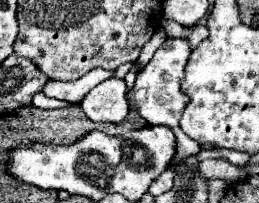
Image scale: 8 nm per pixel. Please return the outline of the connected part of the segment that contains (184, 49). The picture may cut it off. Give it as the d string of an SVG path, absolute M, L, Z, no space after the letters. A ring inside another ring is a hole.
M166 38L166 42L154 52L152 60L148 62L148 66L144 70L138 72L136 84L128 94L130 106L136 108L140 112L140 116L150 124L150 126L158 126L158 124L166 124L174 130L176 138L176 154L172 164L183 164L185 160L200 152L201 146L188 137L178 126L178 120L184 112L184 108L188 106L188 96L182 92L180 82L184 78L184 66L190 58L190 44L184 38Z

